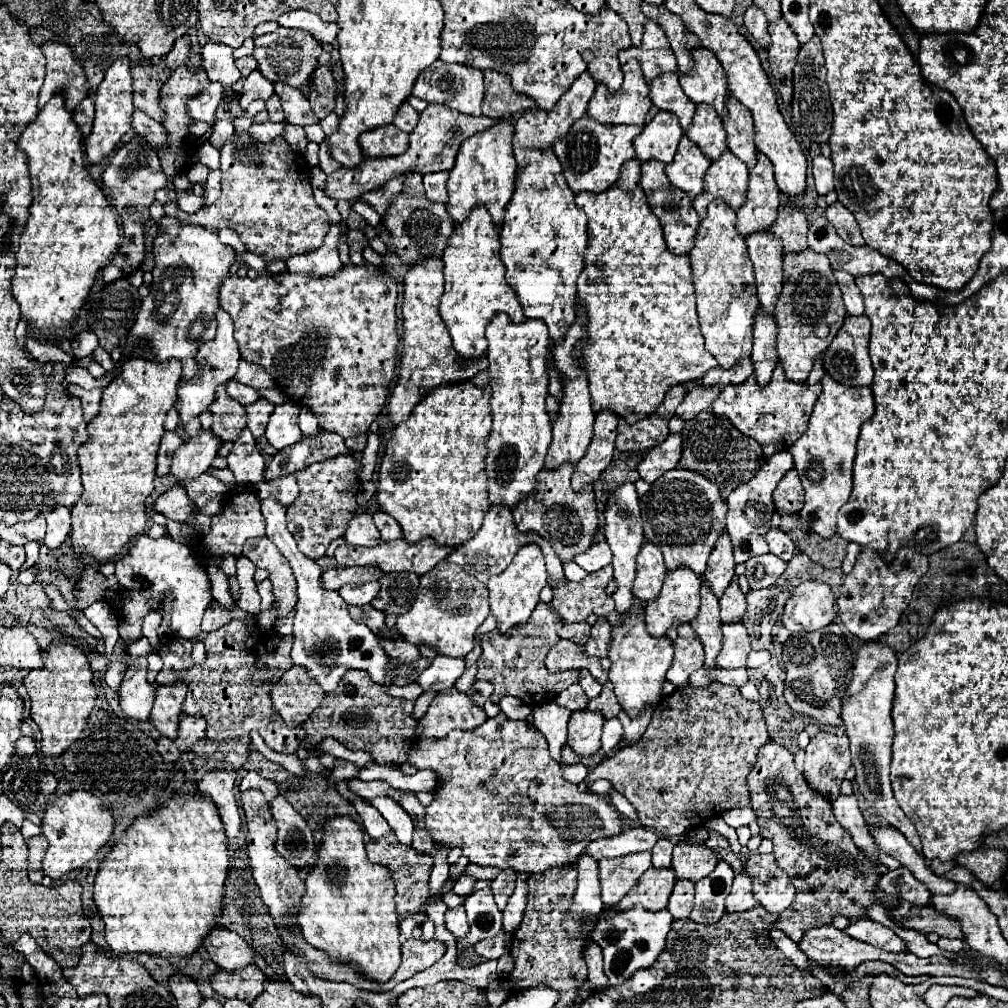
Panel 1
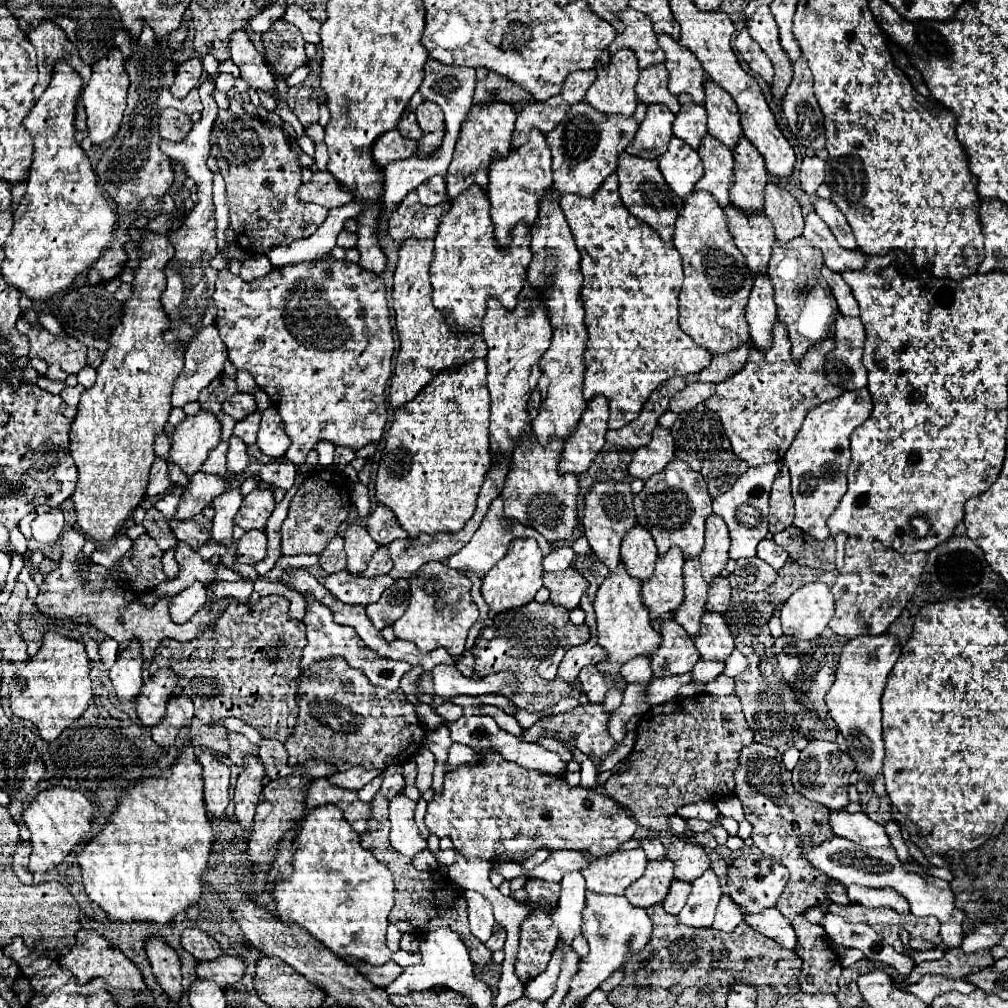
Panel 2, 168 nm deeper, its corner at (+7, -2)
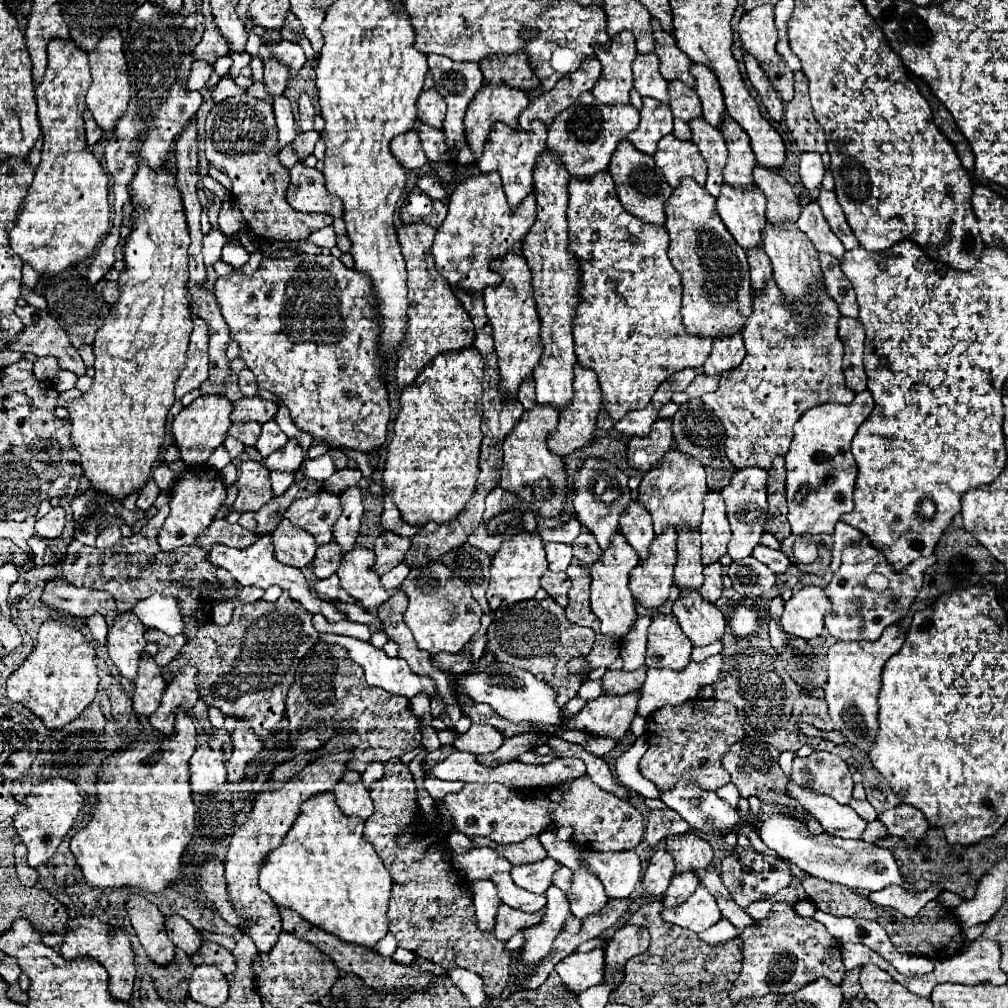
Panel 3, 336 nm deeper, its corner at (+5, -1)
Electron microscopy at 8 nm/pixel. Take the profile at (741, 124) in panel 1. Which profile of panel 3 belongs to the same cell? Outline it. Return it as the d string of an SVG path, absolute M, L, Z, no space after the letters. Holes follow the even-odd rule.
M691 64L689 72L695 78L695 92L701 98L701 104L703 104L703 118L709 124L719 128L721 118L725 116L727 110L725 110L723 94L721 94L721 88L719 88L715 74L703 64Z

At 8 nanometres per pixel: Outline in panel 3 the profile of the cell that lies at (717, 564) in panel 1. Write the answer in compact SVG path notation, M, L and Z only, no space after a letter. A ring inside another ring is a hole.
M709 490L703 498L703 506L705 506L705 512L699 526L701 544L703 544L701 558L703 558L703 564L709 566L727 552L731 530L729 530L729 520L725 516L725 502L719 490Z

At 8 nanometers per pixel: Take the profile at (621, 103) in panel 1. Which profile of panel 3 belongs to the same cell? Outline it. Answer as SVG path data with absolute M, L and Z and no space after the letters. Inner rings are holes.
M629 30L613 36L609 50L597 52L597 58L603 64L603 72L591 92L599 98L599 102L629 104L629 92L633 88L631 62L635 56L635 38L629 34Z

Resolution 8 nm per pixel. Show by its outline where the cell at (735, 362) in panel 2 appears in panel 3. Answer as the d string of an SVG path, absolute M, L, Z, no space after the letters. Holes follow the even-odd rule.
M719 334L713 338L713 350L703 364L703 370L709 376L719 376L721 372L737 368L743 358L745 358L745 346L741 334L733 336Z

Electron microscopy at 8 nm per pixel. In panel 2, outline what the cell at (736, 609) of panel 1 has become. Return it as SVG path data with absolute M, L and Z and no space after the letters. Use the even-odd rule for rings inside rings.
M719 577L715 579L711 585L709 585L709 599L707 599L707 611L713 611L713 613L725 613L727 607L731 603L731 587L729 587L729 581L725 577Z

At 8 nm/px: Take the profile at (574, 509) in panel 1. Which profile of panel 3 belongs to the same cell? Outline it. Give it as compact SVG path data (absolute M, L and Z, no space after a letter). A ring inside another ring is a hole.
M535 404L531 410L523 412L521 420L513 426L511 434L503 442L505 458L501 468L501 486L507 492L523 498L523 502L537 516L545 516L545 518L553 518L563 510L565 494L567 494L565 464L561 456L553 454L547 448L547 434L557 428L557 418L559 418L557 406Z

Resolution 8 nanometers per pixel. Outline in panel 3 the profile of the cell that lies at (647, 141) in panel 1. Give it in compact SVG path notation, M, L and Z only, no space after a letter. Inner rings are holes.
M643 98L641 122L637 130L627 134L627 140L643 154L653 156L657 150L657 142L671 132L673 132L673 116L669 104L657 102L653 98Z

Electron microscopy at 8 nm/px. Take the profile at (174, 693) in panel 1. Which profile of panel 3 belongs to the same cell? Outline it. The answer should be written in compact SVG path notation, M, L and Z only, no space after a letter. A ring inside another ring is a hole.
M143 654L135 680L135 692L131 698L133 710L141 716L151 716L161 702L165 686L167 684L161 676L161 668L155 664L155 660L149 654Z

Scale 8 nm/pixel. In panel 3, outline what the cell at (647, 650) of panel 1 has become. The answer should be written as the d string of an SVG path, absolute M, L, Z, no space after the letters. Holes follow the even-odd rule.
M617 530L611 544L603 550L601 558L589 568L591 576L591 610L601 620L601 632L611 634L615 638L623 638L625 632L633 628L633 622L637 618L635 612L635 598L629 590L629 572L637 566L639 556L637 552L625 542L625 536Z

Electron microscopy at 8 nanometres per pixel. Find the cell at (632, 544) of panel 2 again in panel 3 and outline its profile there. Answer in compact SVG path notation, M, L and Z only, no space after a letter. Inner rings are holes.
M633 500L621 512L619 528L621 534L627 538L627 542L633 546L633 550L639 554L639 558L645 558L645 554L649 554L649 542L655 538L655 532L649 512L639 500Z

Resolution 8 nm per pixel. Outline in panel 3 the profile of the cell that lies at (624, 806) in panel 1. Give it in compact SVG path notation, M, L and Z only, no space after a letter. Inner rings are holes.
M587 680L579 690L579 698L583 700L595 700L601 694L603 694L603 680Z

